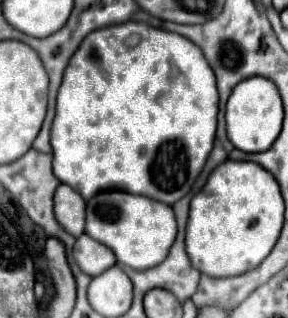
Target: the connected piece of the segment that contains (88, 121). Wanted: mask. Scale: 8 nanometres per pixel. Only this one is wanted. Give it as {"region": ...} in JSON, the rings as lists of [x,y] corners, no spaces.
{"region":[[[126,22],[90,32],[72,54],[56,96],[56,116],[50,144],[54,150],[54,176],[74,188],[82,198],[100,190],[124,190],[172,206],[188,194],[214,146],[218,90],[212,68],[202,50],[188,38],[148,26]]]}

